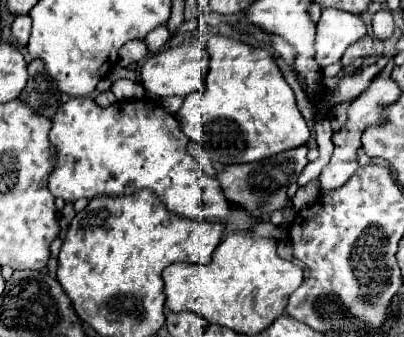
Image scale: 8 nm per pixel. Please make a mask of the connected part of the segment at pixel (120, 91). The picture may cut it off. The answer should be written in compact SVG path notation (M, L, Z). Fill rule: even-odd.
M119 78L113 82L113 88L111 92L115 94L115 98L121 102L121 100L131 100L131 98L143 98L143 88L141 84L133 82L133 80L127 80L127 78Z

